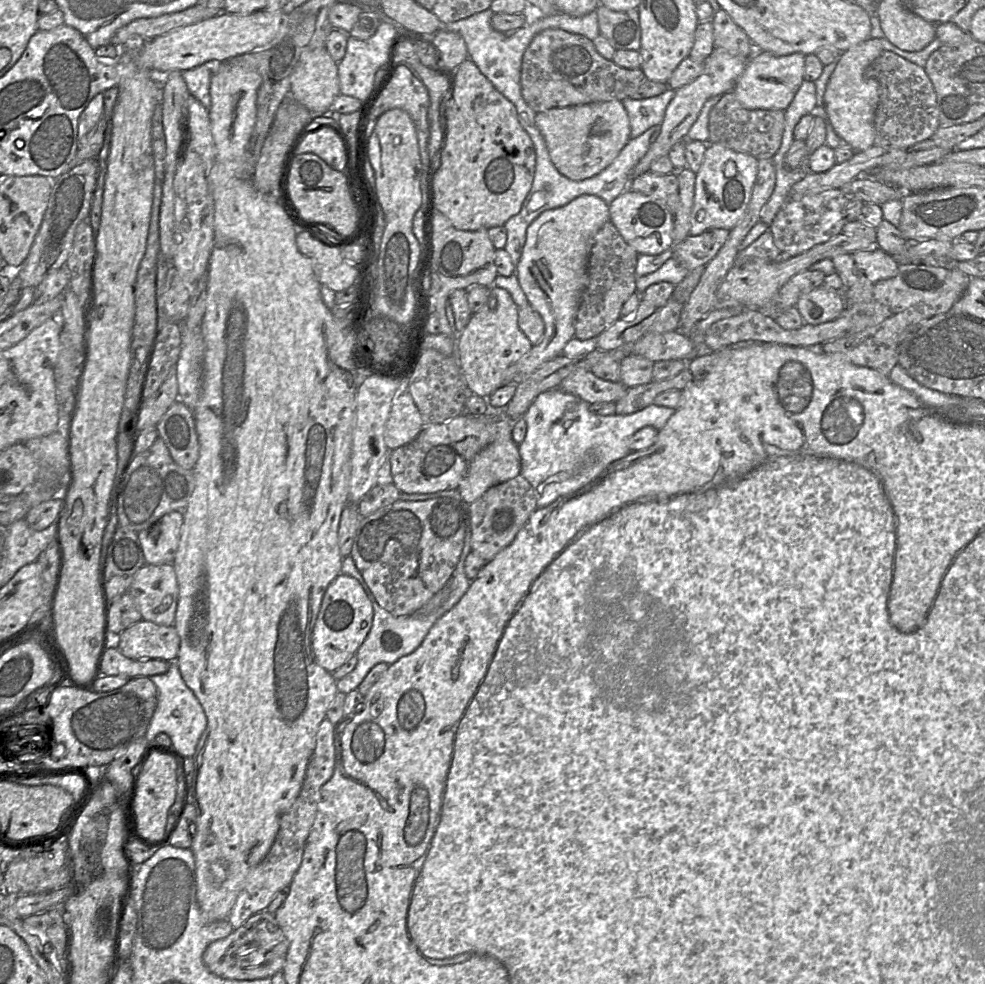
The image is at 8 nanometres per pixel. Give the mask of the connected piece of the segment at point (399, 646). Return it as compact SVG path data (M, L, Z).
M351 555L343 558L341 568L342 573L357 579L366 592L367 597L371 600L371 603L373 605L373 623L366 639L356 652L356 667L352 672L350 672L340 680L337 680L338 691L347 694L352 690L357 689L360 683L368 674L368 672L375 665L379 663L386 663L391 665L392 663L399 660L401 657L412 653L421 645L433 624L441 616L447 613L453 606L455 606L470 587L472 581L468 579L465 574L464 563L465 561L459 561L457 566L455 567L455 570L453 571L452 576L447 584L447 586L449 587L449 594L440 606L438 606L429 614L412 614L410 616L399 617L390 614L378 604L370 588L363 579L361 573L356 568Z

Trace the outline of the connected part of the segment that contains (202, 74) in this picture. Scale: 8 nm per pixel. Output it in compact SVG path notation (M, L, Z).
M211 60L182 72L182 77L190 94L199 100L208 110L211 106L211 77L222 68L223 62L226 61Z

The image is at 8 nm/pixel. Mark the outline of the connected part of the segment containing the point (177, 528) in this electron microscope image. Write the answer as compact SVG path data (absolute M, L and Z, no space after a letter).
M172 511L138 533L146 564L172 563L181 537L183 511Z

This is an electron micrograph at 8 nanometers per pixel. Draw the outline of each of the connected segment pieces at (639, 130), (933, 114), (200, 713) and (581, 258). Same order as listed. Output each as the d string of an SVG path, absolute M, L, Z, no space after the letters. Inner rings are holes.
M668 88L658 96L646 99L626 98L622 100L630 121L631 139L640 136L652 126L662 123L668 104L675 90Z
M883 51L869 70L879 86L879 103L874 117L874 145L907 149L932 139L940 124L936 94L925 70L891 51Z
M170 661L167 672L151 676L157 688L157 707L151 719L145 738L148 742L155 739L157 734L167 734L172 745L185 757L193 757L199 738L207 725L205 712L190 688L184 683L178 665Z
M581 195L566 205L542 212L528 226L525 245L515 275L529 304L543 319L544 335L537 345L533 345L526 355L505 372L503 386L509 384L518 386L543 364L562 355L564 347L574 337L575 318L582 293L587 285L587 262L593 239L609 220L609 204L595 195Z

